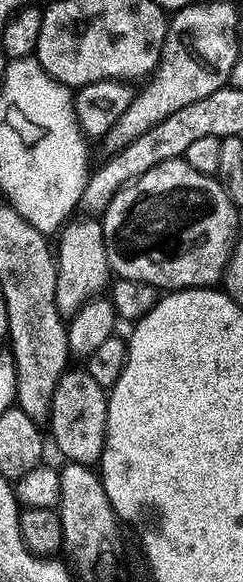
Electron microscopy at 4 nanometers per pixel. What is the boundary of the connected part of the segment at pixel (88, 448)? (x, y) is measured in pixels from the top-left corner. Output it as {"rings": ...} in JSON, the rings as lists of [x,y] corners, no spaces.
{"rings":[[[71,367],[61,375],[53,391],[49,426],[56,447],[67,456],[68,462],[94,466],[102,458],[107,438],[107,398],[93,374]]]}

